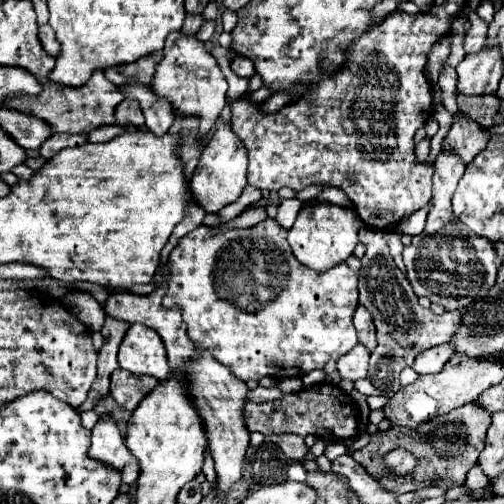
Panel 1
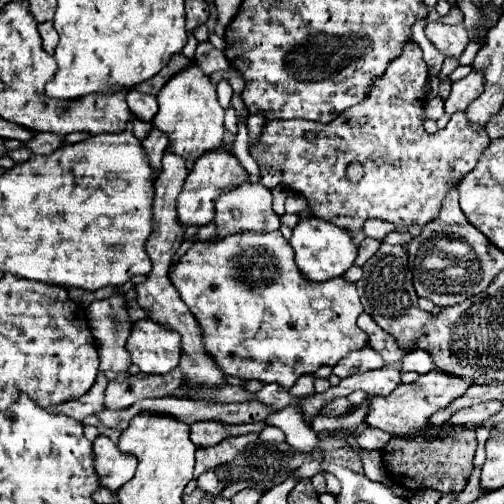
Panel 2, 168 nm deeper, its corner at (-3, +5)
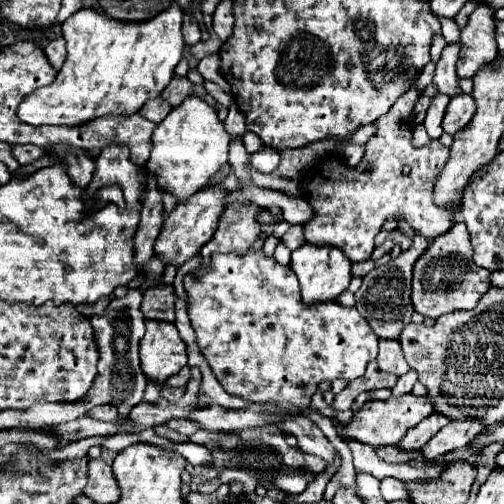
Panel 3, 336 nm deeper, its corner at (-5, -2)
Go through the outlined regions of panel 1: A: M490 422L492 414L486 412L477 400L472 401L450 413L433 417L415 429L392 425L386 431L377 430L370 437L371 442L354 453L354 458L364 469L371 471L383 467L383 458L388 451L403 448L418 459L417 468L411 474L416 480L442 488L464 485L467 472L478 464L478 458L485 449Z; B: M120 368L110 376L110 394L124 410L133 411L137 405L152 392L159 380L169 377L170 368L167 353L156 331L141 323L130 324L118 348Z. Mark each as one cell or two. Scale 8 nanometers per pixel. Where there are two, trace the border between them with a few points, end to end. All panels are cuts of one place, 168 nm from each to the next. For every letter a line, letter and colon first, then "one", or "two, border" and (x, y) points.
A: one
B: two, border (120, 368), (125, 368), (135, 375), (152, 375), (158, 380)

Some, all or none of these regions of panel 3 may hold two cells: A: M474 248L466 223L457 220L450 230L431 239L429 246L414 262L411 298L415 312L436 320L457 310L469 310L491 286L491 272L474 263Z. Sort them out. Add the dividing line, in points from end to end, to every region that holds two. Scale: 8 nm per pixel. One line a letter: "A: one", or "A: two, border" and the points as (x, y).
A: one

